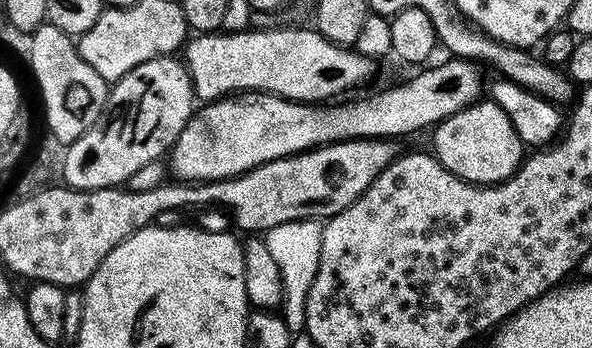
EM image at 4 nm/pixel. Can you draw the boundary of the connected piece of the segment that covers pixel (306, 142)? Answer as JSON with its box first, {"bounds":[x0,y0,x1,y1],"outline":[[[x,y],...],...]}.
{"bounds":[168,57,481,182],"outline":[[[452,57],[440,65],[431,67],[421,68],[419,70],[421,72],[414,77],[366,99],[342,105],[297,103],[260,91],[241,92],[211,100],[193,112],[187,125],[183,127],[182,133],[173,143],[168,155],[169,170],[179,182],[229,179],[248,172],[260,164],[284,159],[286,156],[300,154],[328,143],[338,143],[348,139],[395,139],[394,137],[398,135],[408,135],[428,126],[431,128],[481,98],[481,68],[473,61]]]}

